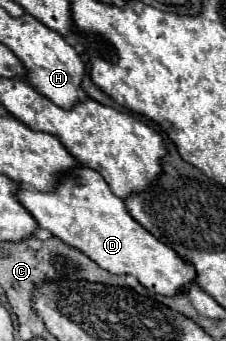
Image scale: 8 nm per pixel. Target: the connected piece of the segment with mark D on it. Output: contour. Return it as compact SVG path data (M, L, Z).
M89 167L71 169L59 181L59 189L55 193L21 189L17 197L41 229L51 231L63 243L83 251L101 269L113 275L133 275L145 289L165 297L175 297L183 293L185 287L195 285L193 279L197 277L197 271L193 271L177 251L143 229L129 215L125 203L109 189L105 179Z

